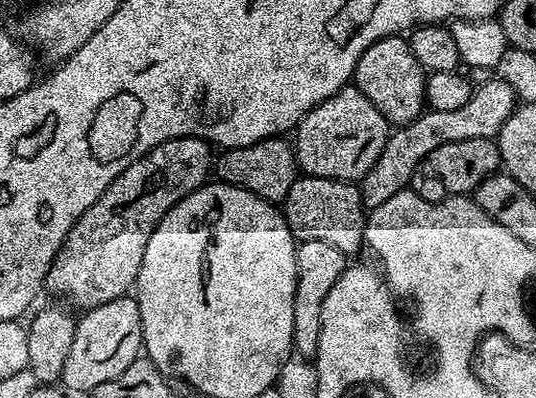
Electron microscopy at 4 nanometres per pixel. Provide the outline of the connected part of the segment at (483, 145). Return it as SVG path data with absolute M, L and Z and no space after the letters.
M469 138L465 142L445 142L445 146L437 146L437 150L432 150L425 154L425 158L421 158L417 170L413 170L409 188L422 200L438 204L448 196L474 193L478 184L485 182L485 178L494 176L500 168L499 145L494 139Z

